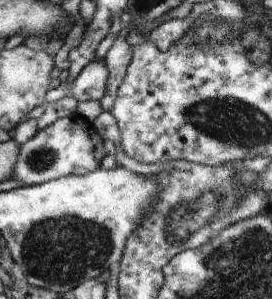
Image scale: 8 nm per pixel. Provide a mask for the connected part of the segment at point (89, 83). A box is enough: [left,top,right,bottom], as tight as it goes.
[69,59,109,101]

